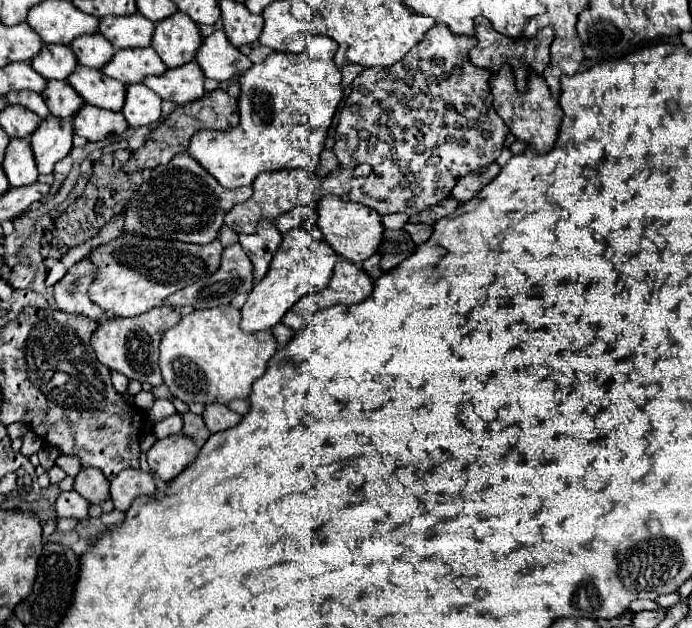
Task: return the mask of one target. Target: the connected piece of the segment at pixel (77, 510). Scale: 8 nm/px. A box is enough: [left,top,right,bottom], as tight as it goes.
[55,490,89,520]

